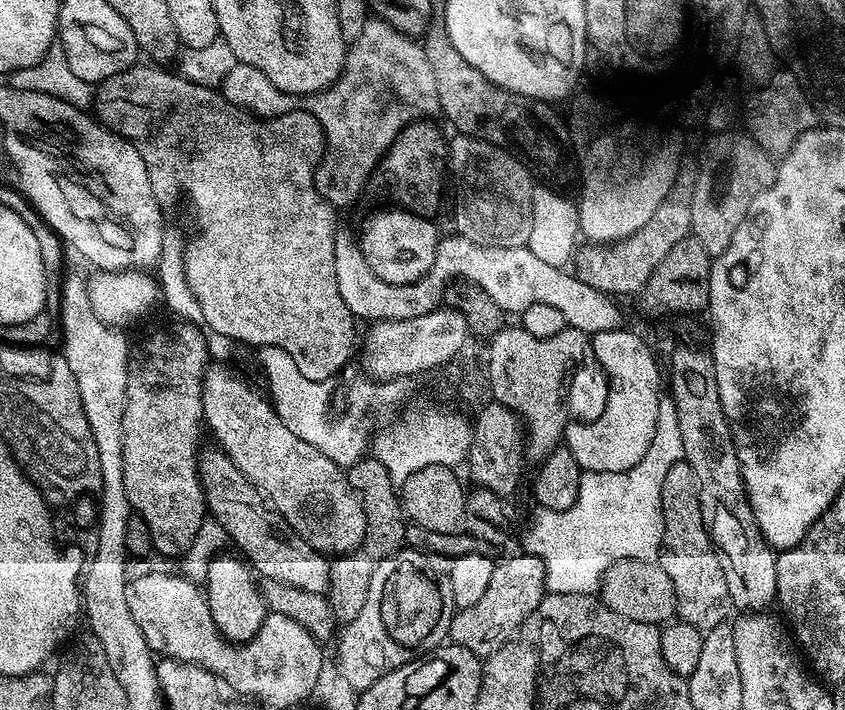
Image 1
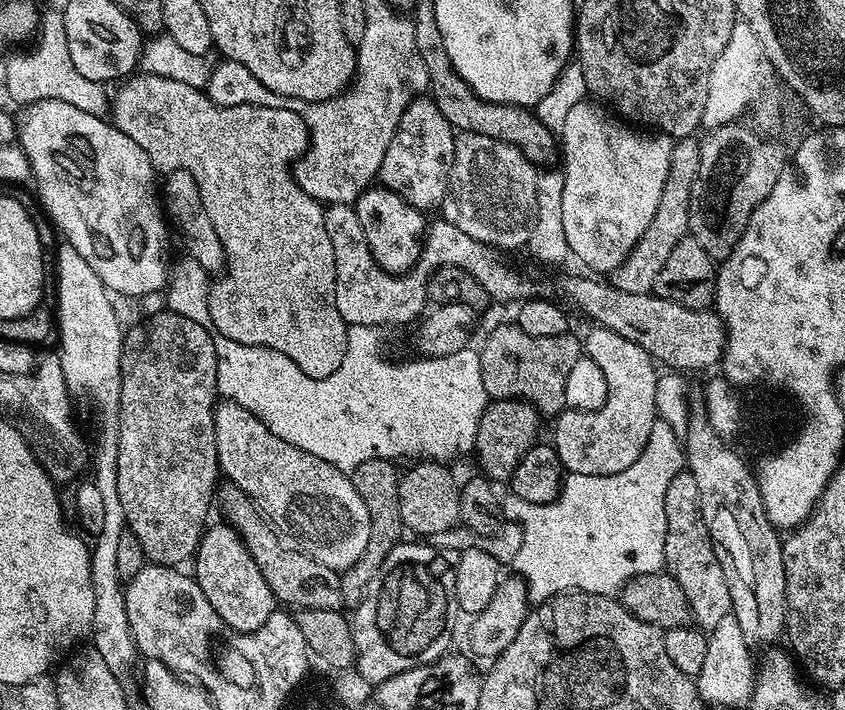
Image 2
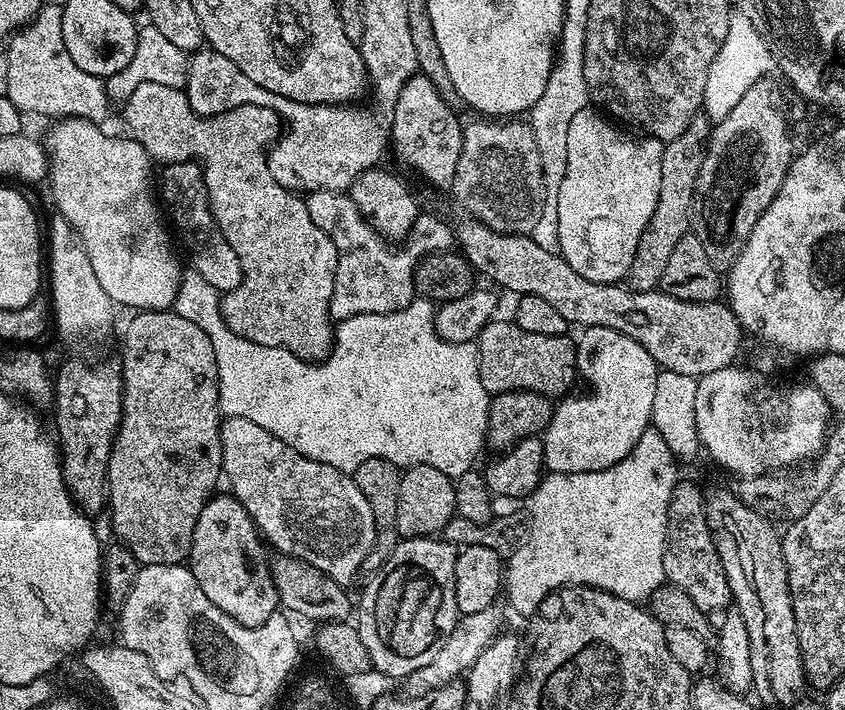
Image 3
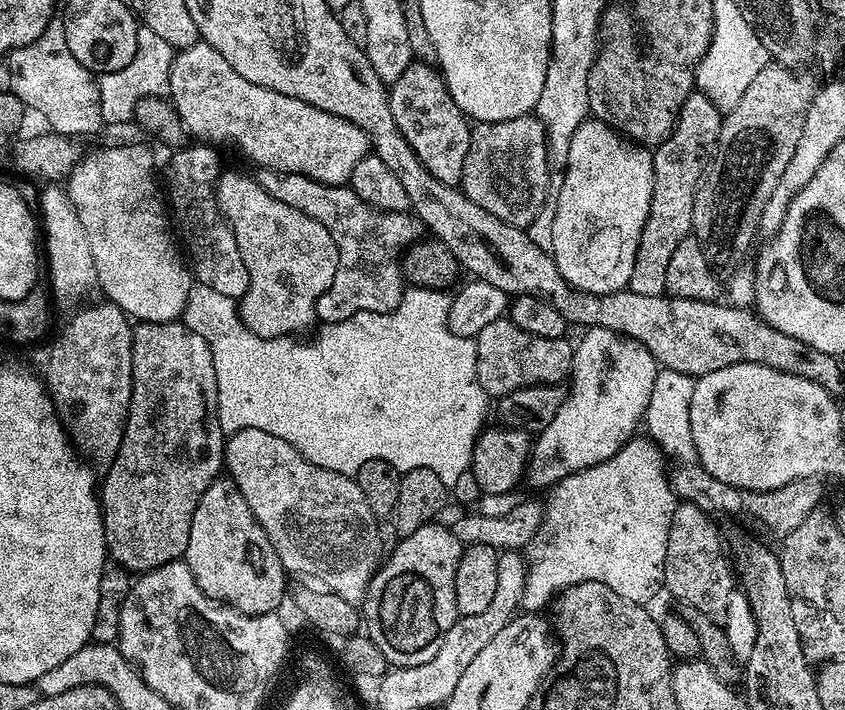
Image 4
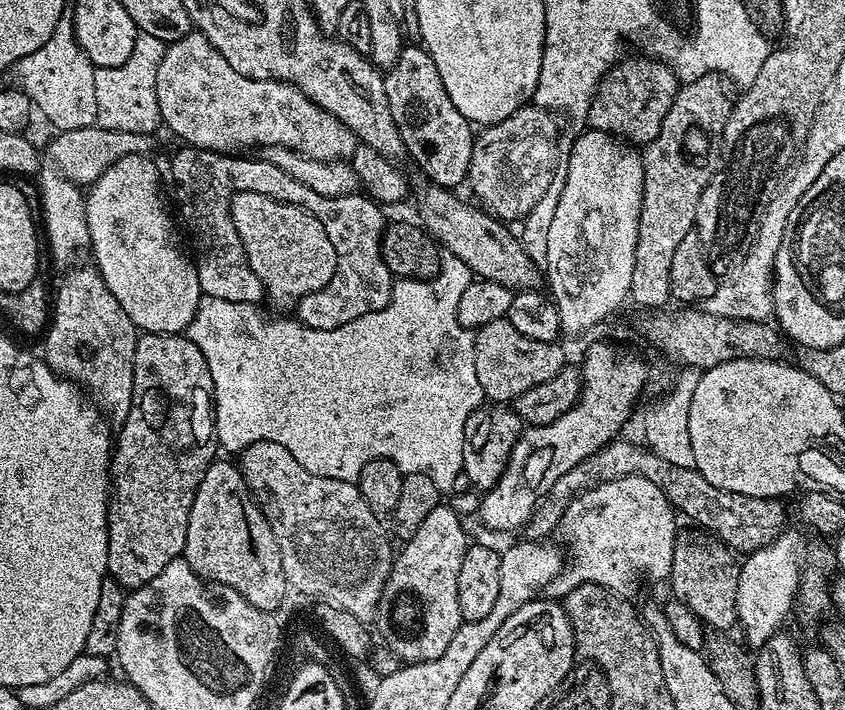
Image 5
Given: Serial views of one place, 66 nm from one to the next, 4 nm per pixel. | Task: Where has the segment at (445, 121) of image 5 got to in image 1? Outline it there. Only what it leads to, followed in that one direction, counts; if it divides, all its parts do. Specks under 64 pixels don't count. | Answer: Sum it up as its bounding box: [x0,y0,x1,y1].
[370,118,448,214]

